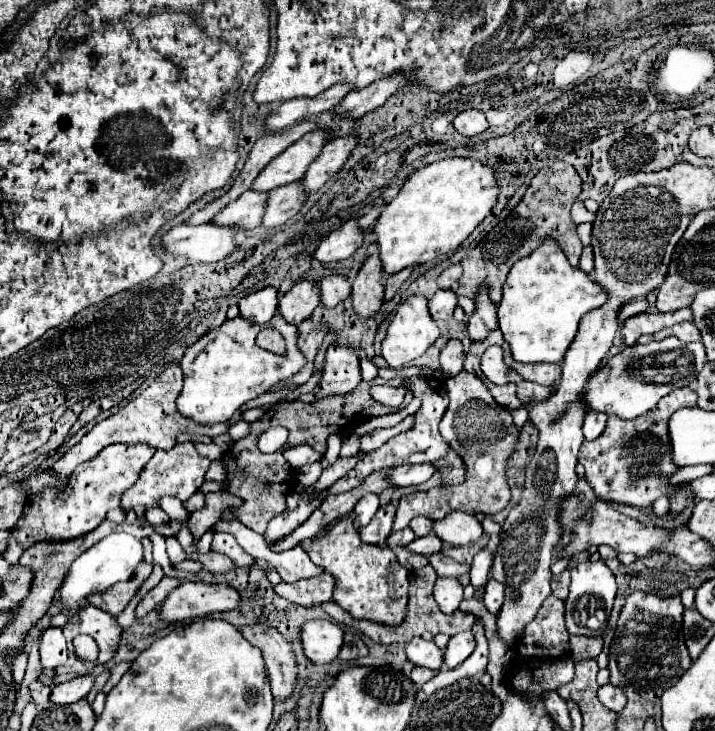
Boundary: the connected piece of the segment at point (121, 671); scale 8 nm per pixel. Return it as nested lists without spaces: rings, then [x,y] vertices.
[[[121,662],[111,669],[111,675],[105,686],[103,692],[108,694],[110,690],[120,681],[122,676],[130,669],[131,663]]]

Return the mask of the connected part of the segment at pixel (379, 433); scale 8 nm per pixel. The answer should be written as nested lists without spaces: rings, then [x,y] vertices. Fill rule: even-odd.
[[[408,416],[406,420],[402,420],[400,424],[392,426],[392,428],[384,428],[384,430],[372,430],[364,436],[360,436],[360,452],[372,452],[376,448],[380,448],[384,442],[388,442],[392,436],[400,434],[400,432],[406,432],[412,424],[412,416]]]

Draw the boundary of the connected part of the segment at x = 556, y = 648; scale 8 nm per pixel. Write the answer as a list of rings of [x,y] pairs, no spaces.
[[[548,596],[538,616],[524,628],[524,644],[518,646],[518,652],[526,658],[560,658],[568,654],[568,636],[564,602]]]

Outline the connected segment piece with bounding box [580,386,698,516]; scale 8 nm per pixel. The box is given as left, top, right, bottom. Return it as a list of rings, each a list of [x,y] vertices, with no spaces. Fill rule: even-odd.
[[[676,388],[670,396],[664,396],[656,408],[646,412],[646,416],[638,416],[634,420],[610,416],[604,432],[594,442],[584,442],[580,448],[580,462],[586,468],[584,476],[594,494],[602,500],[634,506],[640,510],[650,508],[656,498],[668,494],[670,514],[682,514],[694,502],[694,494],[688,486],[670,484],[676,464],[672,460],[668,422],[678,408],[694,408],[696,398],[698,396],[692,388]]]

